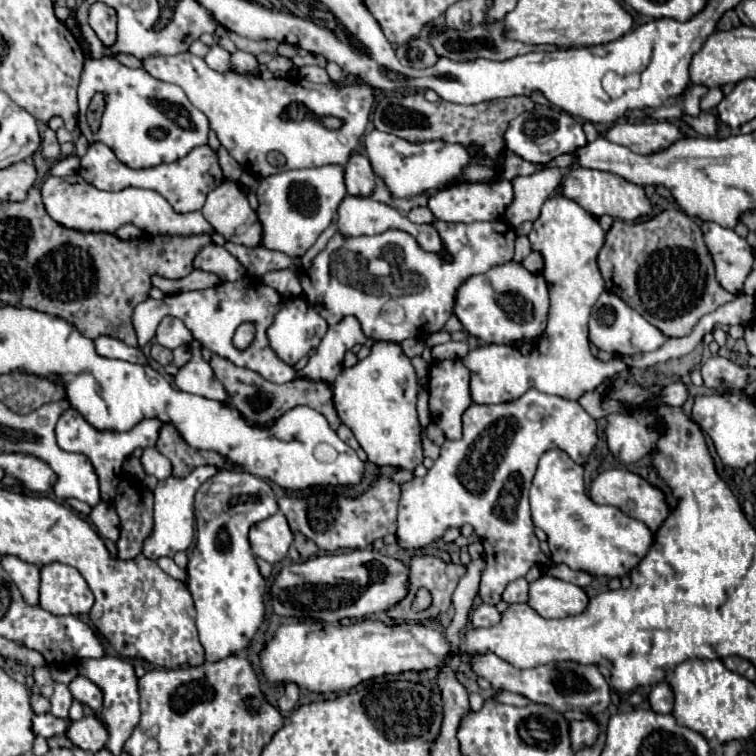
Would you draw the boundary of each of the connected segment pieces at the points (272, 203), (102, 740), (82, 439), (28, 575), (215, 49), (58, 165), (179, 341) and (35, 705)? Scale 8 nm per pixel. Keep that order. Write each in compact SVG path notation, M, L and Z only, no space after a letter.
M323 165L313 169L281 171L261 179L257 189L257 217L263 227L261 245L265 249L281 251L289 257L303 257L317 237L331 225L339 203L347 195L343 167Z
M83 717L77 723L71 723L65 735L73 741L73 745L89 751L99 751L107 743L107 729L97 717Z
M67 409L65 413L61 413L57 427L55 427L55 435L57 435L57 445L63 451L71 451L71 453L83 453L91 459L95 473L99 477L99 487L101 487L101 499L105 503L111 503L115 499L117 493L117 485L123 479L123 461L137 449L145 449L145 447L155 447L155 441L159 437L159 429L161 429L161 421L159 419L143 419L139 425L135 425L131 431L127 433L107 433L107 431L97 431L93 429L75 409Z
M5 555L1 565L9 573L13 583L19 587L25 603L39 605L39 567L11 555Z
M213 45L213 47L209 49L209 53L205 55L205 63L207 63L211 69L215 69L215 71L231 71L229 57L231 57L229 51L225 51L225 49L219 47L219 45Z
M68 156L56 162L49 172L53 176L66 177L67 175L75 173L78 167L80 168L80 158L77 156Z
M165 317L157 327L155 341L167 349L177 349L181 345L189 345L193 341L193 335L181 319Z
M33 693L31 695L31 709L39 715L39 713L49 713L49 699L45 699L43 695L37 695L37 693Z

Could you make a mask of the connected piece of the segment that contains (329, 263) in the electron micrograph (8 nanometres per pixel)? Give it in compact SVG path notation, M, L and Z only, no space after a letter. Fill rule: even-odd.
M433 221L433 227L439 231L451 261L445 259L445 253L429 253L421 249L409 233L399 229L389 229L371 237L341 237L335 233L327 247L315 257L311 269L299 275L305 299L329 325L339 323L347 315L357 317L369 339L397 343L409 337L425 339L439 331L451 317L459 285L475 273L485 273L493 265L511 261L517 239L515 229L505 221L469 225ZM377 259L385 259L387 265L369 265L377 263ZM375 277L387 277L387 281L391 281L387 283L387 289L397 289L399 295L369 295L367 291L381 289L381 285L375 283Z

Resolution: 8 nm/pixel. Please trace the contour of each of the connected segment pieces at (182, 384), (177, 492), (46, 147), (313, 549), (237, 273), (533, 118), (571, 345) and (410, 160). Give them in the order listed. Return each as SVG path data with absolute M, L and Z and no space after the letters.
M197 341L191 343L191 361L179 369L175 375L175 383L181 391L201 395L207 399L217 399L221 403L229 401L229 393L225 393L225 387L217 381L213 369L207 361L201 357L201 345Z
M213 465L195 467L187 477L177 479L169 477L157 483L153 495L155 495L155 509L153 509L153 531L143 541L143 555L147 559L157 557L173 557L177 551L185 551L193 543L195 535L195 515L193 515L193 495L201 487L201 481L207 481L213 477L219 469Z
M47 129L47 131L43 133L41 151L43 151L43 157L45 157L45 159L57 157L57 155L61 153L61 151L59 151L59 143L57 143L57 137L55 137L55 131L53 131L53 129Z
M295 533L295 541L293 541L293 545L295 545L295 549L299 551L301 561L307 561L309 557L317 555L317 545L315 545L313 541L309 541L309 539L307 539L305 535L301 535L301 533Z
M215 243L199 251L193 267L215 273L221 279L221 283L239 281L245 275L245 267L225 247L215 245Z
M539 105L533 111L517 115L509 123L503 139L505 139L507 149L511 149L513 153L517 153L519 157L523 157L525 161L531 161L531 163L547 163L553 157L567 153L567 151L573 151L573 149L587 143L585 133L583 133L583 123L579 119L571 117L565 111L549 109L545 105Z
M555 195L541 207L541 215L533 221L529 233L531 247L545 259L543 275L549 283L549 321L545 333L537 339L529 355L521 355L515 345L481 345L471 349L461 363L469 369L471 399L475 403L505 403L521 397L529 389L559 395L565 399L579 399L585 391L595 387L627 365L621 359L599 361L591 355L587 339L587 321L591 307L601 295L603 277L597 269L597 253L605 243L605 231L595 215L579 207L575 201Z
M373 129L365 137L365 155L369 157L373 165L373 173L385 181L389 187L391 197L399 199L411 199L415 195L423 195L431 189L443 189L453 183L465 169L465 165L471 165L473 159L479 155L479 149L475 145L463 147L457 143L445 143L445 141L425 141L425 143L411 143L397 135L383 133Z

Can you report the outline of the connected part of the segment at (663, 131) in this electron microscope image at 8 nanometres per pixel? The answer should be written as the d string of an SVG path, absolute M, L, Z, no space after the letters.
M643 121L642 123L617 123L603 133L605 139L611 143L629 147L635 153L647 155L653 151L661 151L663 147L675 143L677 139L685 137L672 122Z

